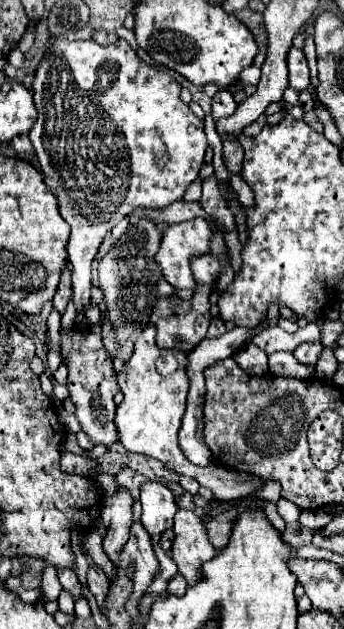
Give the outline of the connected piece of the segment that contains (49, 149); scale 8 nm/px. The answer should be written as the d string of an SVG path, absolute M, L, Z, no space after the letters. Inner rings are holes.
M80 40L80 42L56 42L44 56L44 60L40 62L36 76L34 76L34 104L38 110L38 120L34 124L34 128L30 130L30 140L34 146L34 152L38 156L38 162L42 166L42 174L44 174L44 182L48 186L48 190L58 198L58 208L62 218L68 222L70 226L70 242L68 242L68 262L72 264L72 300L76 306L76 320L74 326L88 326L88 318L84 314L86 304L90 304L90 264L104 240L104 236L112 230L114 224L118 224L124 216L128 216L134 208L138 206L146 206L146 208L164 208L176 200L182 200L188 184L198 176L200 166L204 162L204 152L208 148L206 142L206 134L204 134L204 122L200 118L196 118L192 114L192 110L188 108L188 104L184 104L180 100L180 84L166 72L146 64L144 60L138 58L138 54L130 48L130 44L126 40L118 40L112 46L102 48L100 44L96 44L94 40Z

